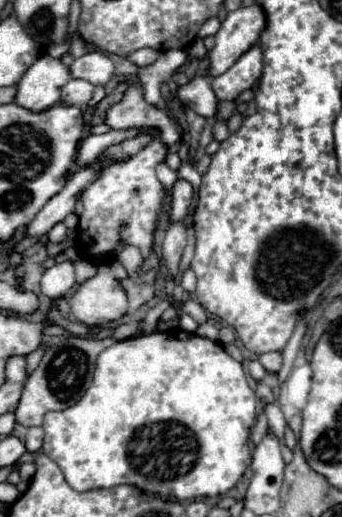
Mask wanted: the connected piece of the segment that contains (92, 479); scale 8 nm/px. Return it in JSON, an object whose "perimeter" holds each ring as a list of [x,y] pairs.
{"perimeter":[[[181,329],[135,335],[101,351],[91,387],[73,407],[45,415],[43,453],[61,467],[75,491],[127,483],[161,497],[217,497],[227,493],[251,463],[249,431],[257,421],[256,403],[241,363],[219,341]]]}

